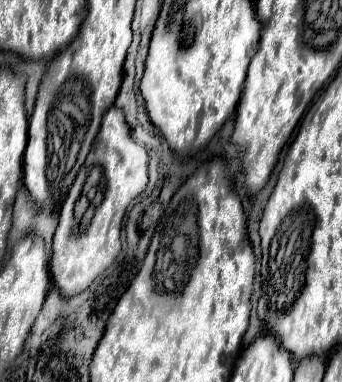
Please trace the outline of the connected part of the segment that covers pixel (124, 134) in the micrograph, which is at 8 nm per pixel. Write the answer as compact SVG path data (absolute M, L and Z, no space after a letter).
M109 108L101 120L101 128L95 140L95 150L93 150L93 162L87 164L97 164L103 168L105 176L105 198L101 206L95 210L95 216L91 218L89 226L83 232L75 232L75 218L73 218L73 206L81 194L83 182L85 182L85 168L77 174L65 202L61 208L59 216L59 226L53 236L53 254L51 254L51 276L55 286L63 296L75 296L89 288L89 284L105 272L105 268L117 258L121 252L121 220L127 212L127 206L131 204L133 198L137 198L145 186L147 186L147 162L149 154L143 144L133 140L131 128L125 122L125 114L119 108Z

